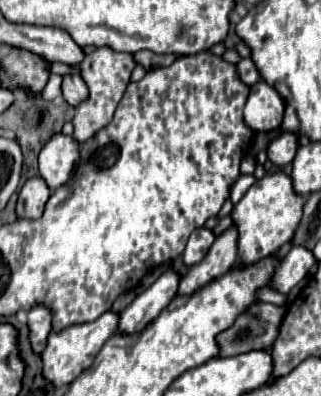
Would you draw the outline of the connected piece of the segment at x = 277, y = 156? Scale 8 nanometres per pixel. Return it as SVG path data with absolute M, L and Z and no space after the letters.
M283 132L281 136L271 140L267 154L273 164L285 166L293 162L297 150L299 150L299 136L295 132Z

